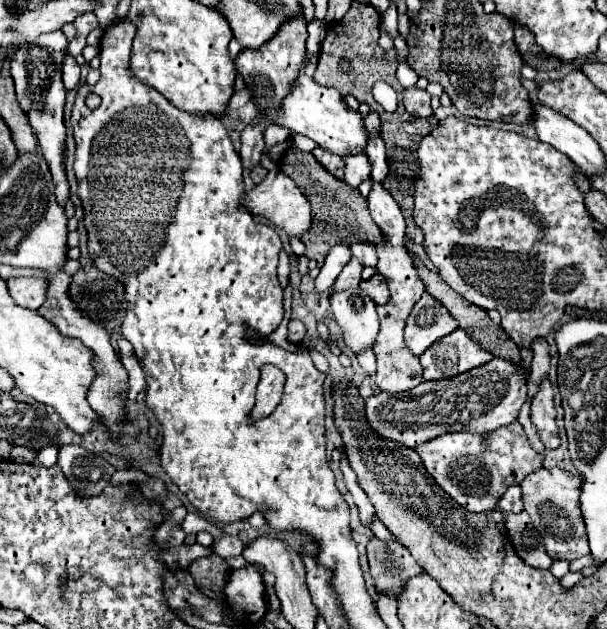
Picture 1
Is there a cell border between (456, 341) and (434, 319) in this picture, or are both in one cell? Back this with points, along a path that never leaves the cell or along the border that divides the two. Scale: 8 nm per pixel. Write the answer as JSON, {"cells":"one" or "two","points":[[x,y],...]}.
{"cells":"two","points":[[419,357],[421,357],[425,350],[430,349],[436,341],[439,341],[439,338],[447,337],[447,334],[450,334],[458,327]]}

